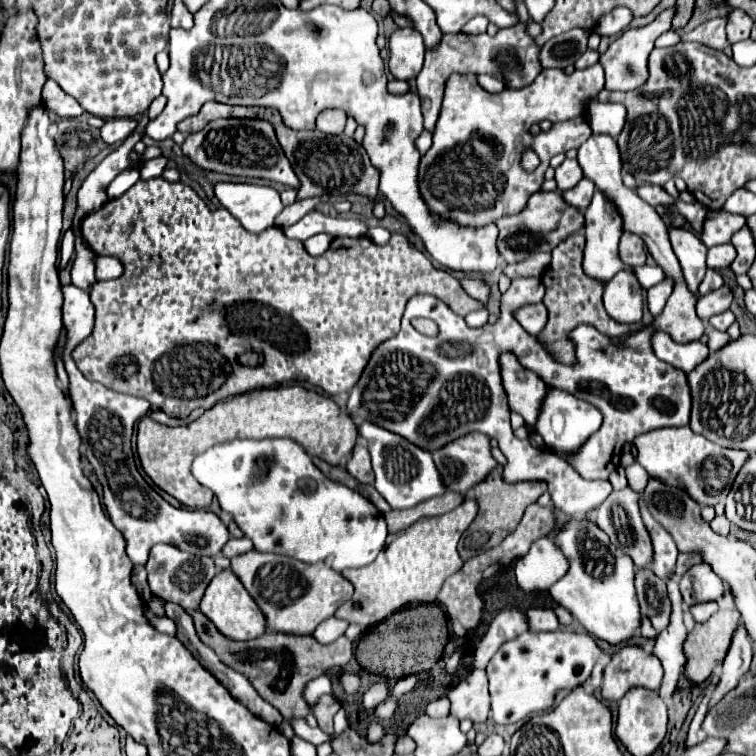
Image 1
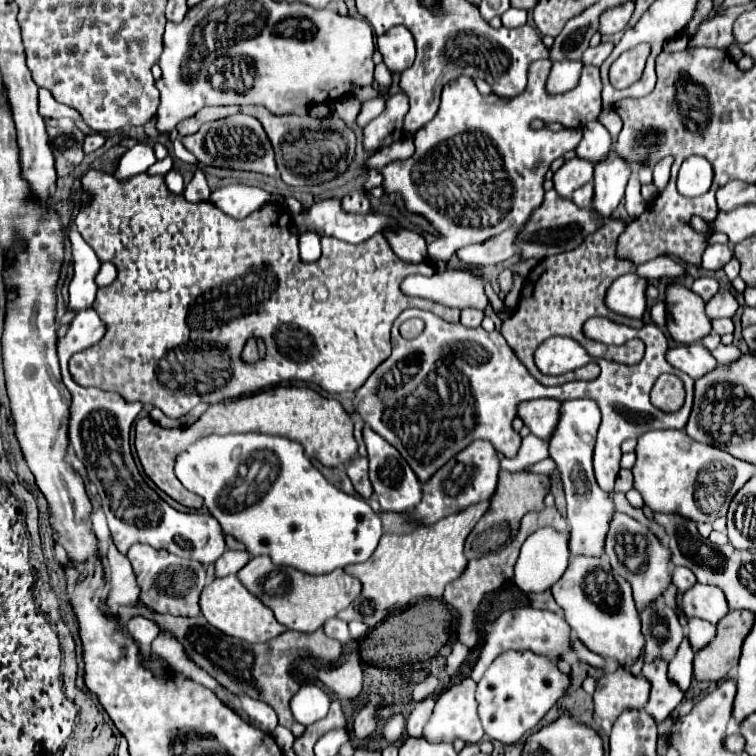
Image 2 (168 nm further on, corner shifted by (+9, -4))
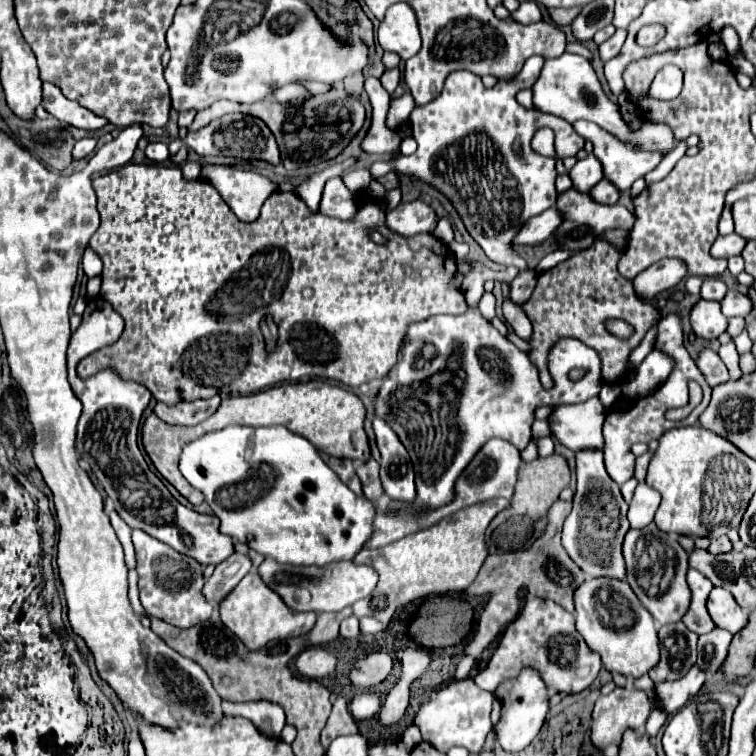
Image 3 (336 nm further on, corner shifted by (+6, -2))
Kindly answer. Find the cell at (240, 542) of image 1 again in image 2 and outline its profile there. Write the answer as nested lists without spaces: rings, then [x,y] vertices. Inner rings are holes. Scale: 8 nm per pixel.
[[[226,550],[218,560],[216,560],[216,578],[224,578],[230,574],[240,572],[244,564],[248,564],[250,554],[248,552],[238,552],[238,550]]]

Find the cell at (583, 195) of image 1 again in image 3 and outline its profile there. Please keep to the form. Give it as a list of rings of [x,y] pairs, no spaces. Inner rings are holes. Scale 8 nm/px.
[[[603,178],[589,190],[589,196],[599,204],[615,204],[619,198],[619,192],[615,190],[615,186],[611,186],[611,182]]]

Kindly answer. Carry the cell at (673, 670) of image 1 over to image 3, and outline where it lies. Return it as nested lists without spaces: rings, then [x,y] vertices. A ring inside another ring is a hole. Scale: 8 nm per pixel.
[[[655,706],[653,710],[651,710],[651,714],[649,714],[649,720],[647,720],[647,724],[645,724],[645,728],[647,728],[647,732],[651,734],[651,738],[655,738],[655,734],[659,732],[659,728],[667,722],[667,712],[663,710],[663,708],[659,708],[659,706]]]

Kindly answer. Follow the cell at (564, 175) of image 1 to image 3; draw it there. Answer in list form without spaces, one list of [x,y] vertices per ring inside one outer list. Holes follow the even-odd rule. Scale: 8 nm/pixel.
[[[587,154],[583,160],[577,160],[577,164],[569,170],[573,188],[579,192],[589,192],[595,182],[603,178],[603,168],[599,166],[599,160],[593,154]]]

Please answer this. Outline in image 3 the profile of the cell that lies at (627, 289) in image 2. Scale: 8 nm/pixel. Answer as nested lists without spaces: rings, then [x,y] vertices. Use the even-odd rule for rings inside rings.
[[[665,258],[661,262],[655,262],[647,270],[639,272],[633,278],[633,288],[639,300],[649,302],[659,292],[675,288],[685,274],[687,274],[687,268],[683,266],[683,262],[675,258]]]

